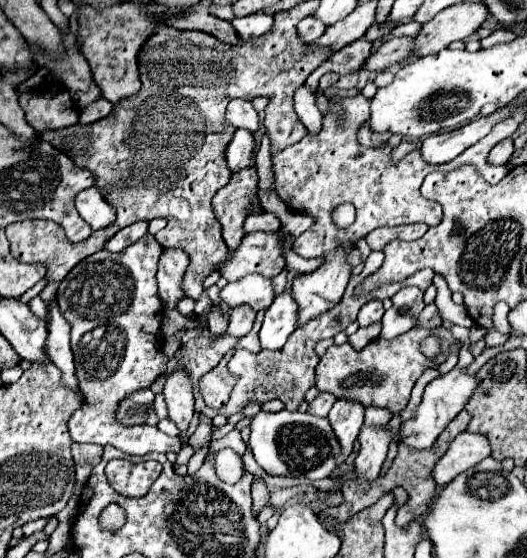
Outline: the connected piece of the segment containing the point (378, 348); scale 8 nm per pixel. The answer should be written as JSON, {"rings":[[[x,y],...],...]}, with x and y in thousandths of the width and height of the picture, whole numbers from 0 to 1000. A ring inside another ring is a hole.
{"rings":[[[827,586],[827,590],[782,590],[744,611],[717,604],[713,611],[698,615],[683,629],[676,629],[664,615],[653,615],[645,622],[630,618],[615,633],[615,640],[607,643],[607,651],[600,658],[600,694],[603,694],[603,701],[622,701],[641,715],[653,711],[653,715],[683,719],[691,729],[698,729],[698,726],[729,729],[729,733],[740,733],[744,744],[751,744],[751,740],[763,740],[767,729],[774,726],[778,701],[782,701],[786,686],[793,683],[793,676],[808,661],[843,651],[854,636],[861,615],[869,615],[869,608],[854,597],[854,590]],[[820,597],[839,604],[843,618],[839,618],[839,633],[824,647],[812,647],[797,633],[793,622],[797,622],[797,611]]]}

